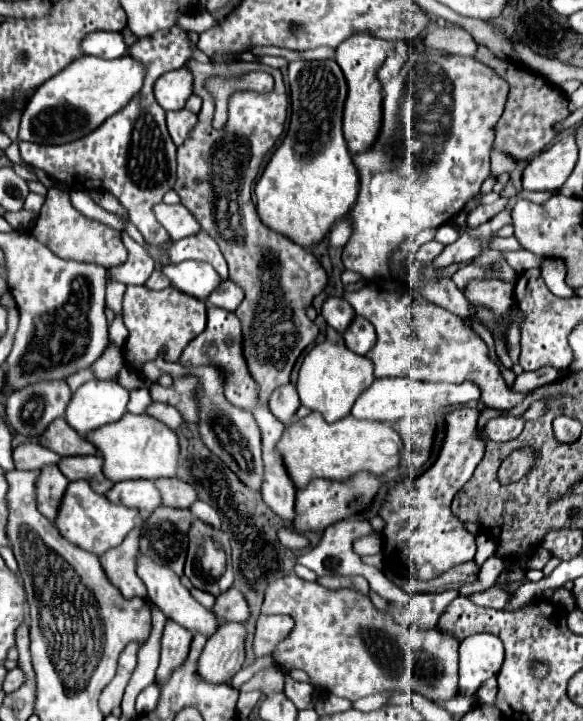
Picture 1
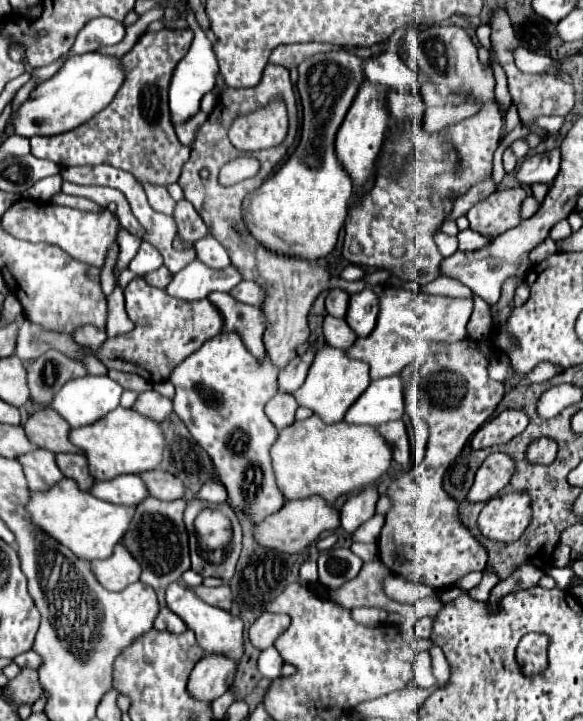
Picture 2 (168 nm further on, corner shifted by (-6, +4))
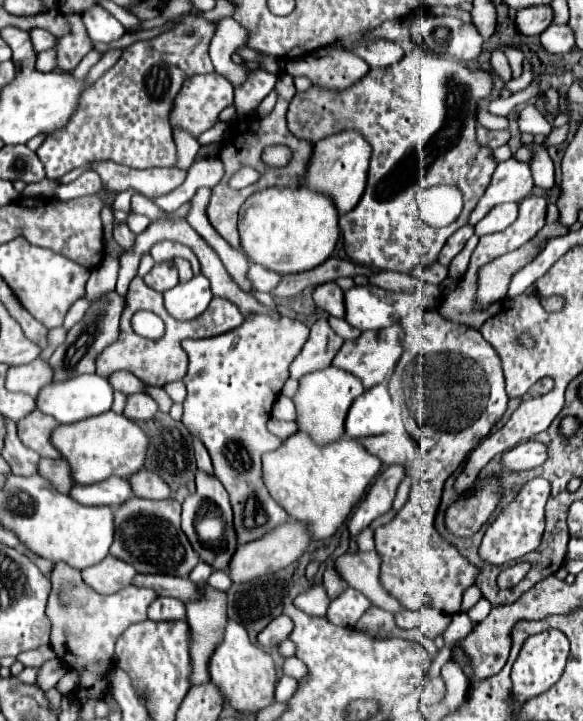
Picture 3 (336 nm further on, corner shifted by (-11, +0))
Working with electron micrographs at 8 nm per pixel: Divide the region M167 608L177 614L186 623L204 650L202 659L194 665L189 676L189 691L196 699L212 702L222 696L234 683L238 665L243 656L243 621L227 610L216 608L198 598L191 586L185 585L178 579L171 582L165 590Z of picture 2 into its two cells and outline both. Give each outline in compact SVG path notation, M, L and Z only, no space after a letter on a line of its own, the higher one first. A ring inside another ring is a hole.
M178 579L171 582L165 590L165 601L167 608L177 614L186 623L197 639L204 653L228 655L236 661L243 656L243 621L227 610L216 608L198 598L191 586L185 585Z
M204 653L189 676L189 691L196 699L212 702L234 683L239 661L224 654Z

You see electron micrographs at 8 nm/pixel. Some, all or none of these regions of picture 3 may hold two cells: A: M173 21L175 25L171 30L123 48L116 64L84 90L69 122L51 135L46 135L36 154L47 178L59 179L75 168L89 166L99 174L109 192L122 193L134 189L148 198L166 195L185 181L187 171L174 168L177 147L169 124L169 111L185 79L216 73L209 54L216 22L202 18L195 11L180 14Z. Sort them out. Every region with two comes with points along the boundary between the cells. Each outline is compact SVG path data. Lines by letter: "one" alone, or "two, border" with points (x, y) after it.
A: two, border (88, 165), (97, 159), (105, 159), (138, 169), (155, 166), (173, 167)

